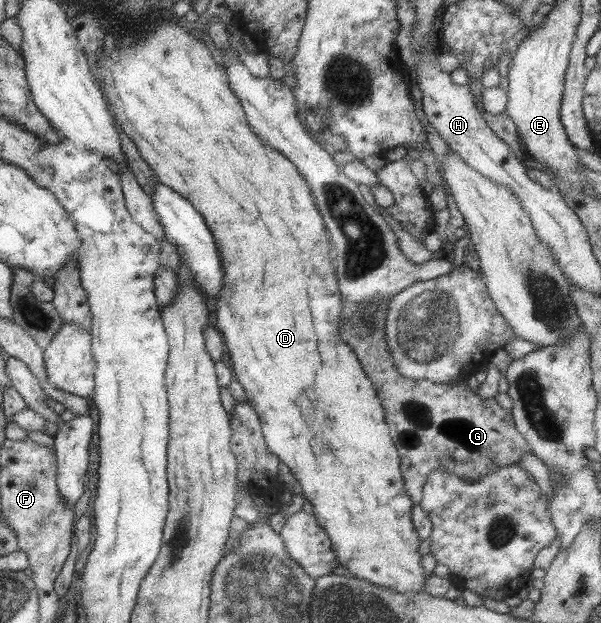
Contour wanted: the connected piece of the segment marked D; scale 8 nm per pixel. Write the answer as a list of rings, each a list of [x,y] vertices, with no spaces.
[[[159,20],[157,26],[151,26],[145,38],[131,40],[128,46],[102,47],[98,60],[98,72],[102,78],[102,86],[99,89],[104,94],[116,126],[119,126],[120,130],[135,144],[139,156],[157,176],[157,183],[163,183],[176,194],[187,199],[204,217],[204,221],[212,232],[217,250],[220,251],[221,266],[224,267],[224,276],[221,277],[221,282],[224,284],[217,293],[217,301],[212,305],[212,322],[227,348],[227,356],[233,368],[231,374],[241,384],[245,391],[246,402],[253,406],[257,418],[263,423],[261,430],[263,430],[265,446],[277,455],[285,466],[289,467],[291,475],[301,487],[305,500],[309,500],[312,504],[313,517],[331,540],[338,567],[348,569],[353,578],[364,580],[378,588],[386,588],[390,592],[424,592],[421,584],[429,575],[425,576],[419,566],[422,556],[419,556],[417,552],[419,542],[417,542],[415,527],[411,526],[411,500],[407,498],[407,492],[403,490],[404,476],[399,468],[401,466],[400,454],[393,446],[393,440],[388,434],[384,407],[376,394],[372,379],[365,374],[364,367],[357,361],[356,354],[341,338],[342,296],[339,280],[336,278],[331,241],[324,226],[324,219],[317,210],[314,196],[305,183],[305,178],[301,177],[293,162],[285,159],[280,151],[273,150],[272,147],[260,142],[259,136],[252,131],[247,122],[247,115],[244,113],[240,100],[230,90],[226,73],[215,64],[205,44],[193,38],[183,27],[167,20]]]

